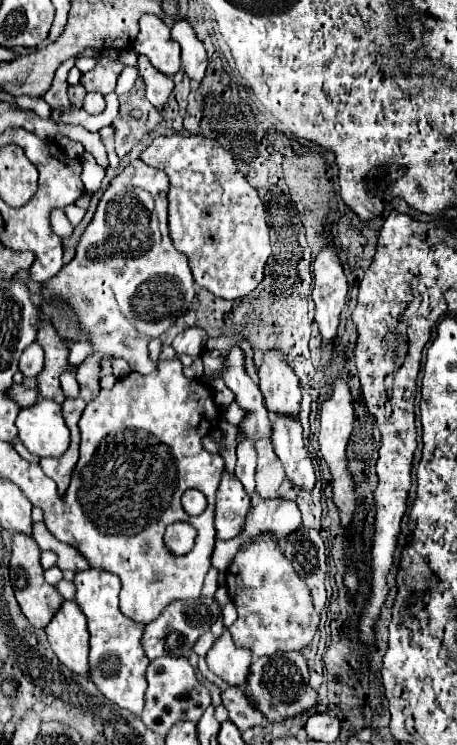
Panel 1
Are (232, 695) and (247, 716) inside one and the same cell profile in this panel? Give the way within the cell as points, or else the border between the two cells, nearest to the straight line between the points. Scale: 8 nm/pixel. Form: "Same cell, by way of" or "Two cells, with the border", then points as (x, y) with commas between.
Same cell, by way of (241, 705)

